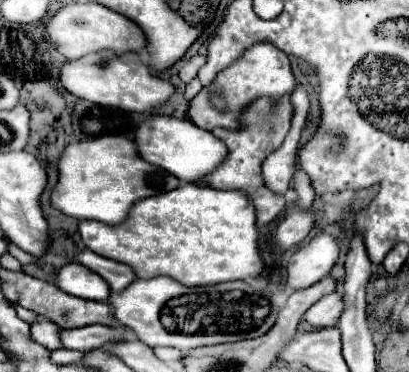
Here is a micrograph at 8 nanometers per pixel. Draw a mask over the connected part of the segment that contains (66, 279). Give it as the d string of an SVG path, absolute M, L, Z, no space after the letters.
M69 263L67 267L63 267L55 279L55 285L69 295L93 301L107 301L111 295L111 287L107 285L107 281L81 263Z

